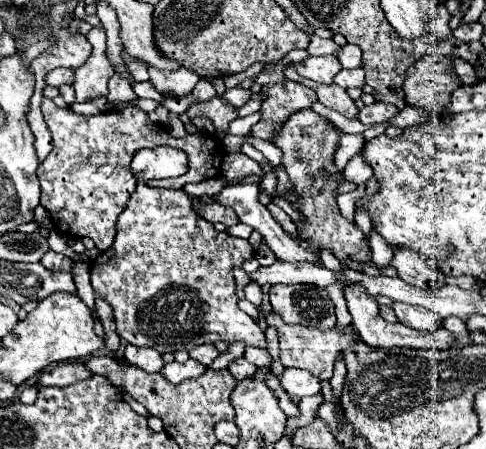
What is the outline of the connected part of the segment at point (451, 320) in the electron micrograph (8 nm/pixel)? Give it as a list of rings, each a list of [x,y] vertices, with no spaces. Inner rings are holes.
[[[446,317],[446,319],[444,319],[444,327],[458,337],[458,343],[456,343],[454,347],[464,347],[464,345],[470,343],[466,323],[464,323],[460,317]]]

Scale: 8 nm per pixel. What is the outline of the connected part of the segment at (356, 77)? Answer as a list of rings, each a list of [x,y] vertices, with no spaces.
[[[342,69],[336,77],[334,83],[348,89],[348,87],[364,87],[366,79],[364,79],[364,69]]]

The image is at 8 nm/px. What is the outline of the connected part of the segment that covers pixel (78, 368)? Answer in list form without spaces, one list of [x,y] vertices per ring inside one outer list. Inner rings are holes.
[[[60,363],[56,365],[52,371],[44,371],[38,375],[36,379],[36,387],[66,387],[72,385],[76,381],[86,379],[88,375],[92,375],[82,363]]]

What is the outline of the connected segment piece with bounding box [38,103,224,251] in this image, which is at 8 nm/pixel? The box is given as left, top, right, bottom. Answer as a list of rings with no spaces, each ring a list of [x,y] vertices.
[[[44,103],[42,115],[52,133],[54,149],[38,167],[38,179],[42,185],[40,205],[52,215],[58,231],[74,237],[90,237],[100,251],[112,245],[116,235],[116,219],[136,189],[132,173],[128,171],[128,161],[136,149],[170,145],[188,153],[188,173],[174,179],[152,181],[150,185],[154,187],[180,189],[184,183],[200,183],[220,175],[224,151],[216,137],[196,133],[186,135],[184,139],[174,139],[164,127],[160,129],[160,125],[152,123],[148,115],[136,107],[82,117],[70,109],[60,109],[54,103]]]

